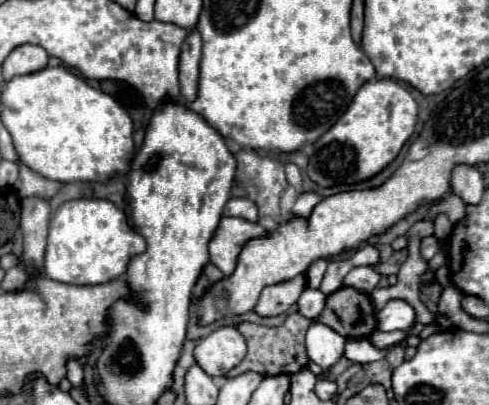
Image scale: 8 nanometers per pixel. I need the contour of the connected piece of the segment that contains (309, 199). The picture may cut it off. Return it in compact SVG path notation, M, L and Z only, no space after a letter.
M304 192L298 196L298 200L294 202L294 206L290 208L290 216L292 218L308 218L310 212L314 210L314 204L320 202L320 196L314 192Z

